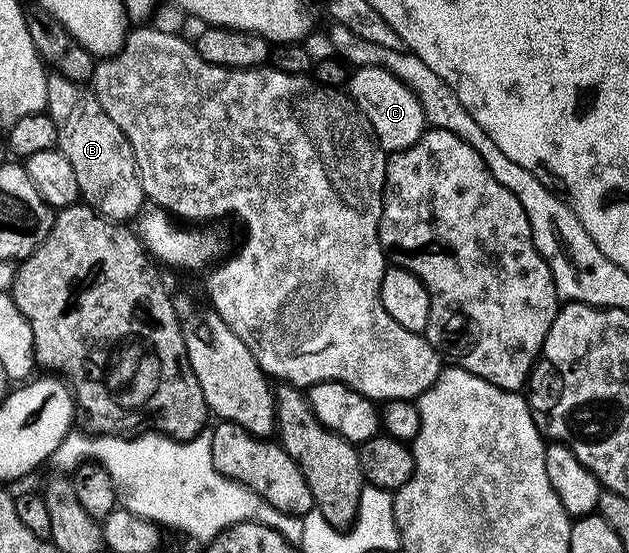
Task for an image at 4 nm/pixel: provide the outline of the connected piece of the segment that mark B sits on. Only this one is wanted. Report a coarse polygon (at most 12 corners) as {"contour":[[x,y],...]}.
{"contour":[[48,74],[45,111],[82,202],[134,220],[131,142],[94,90]]}

